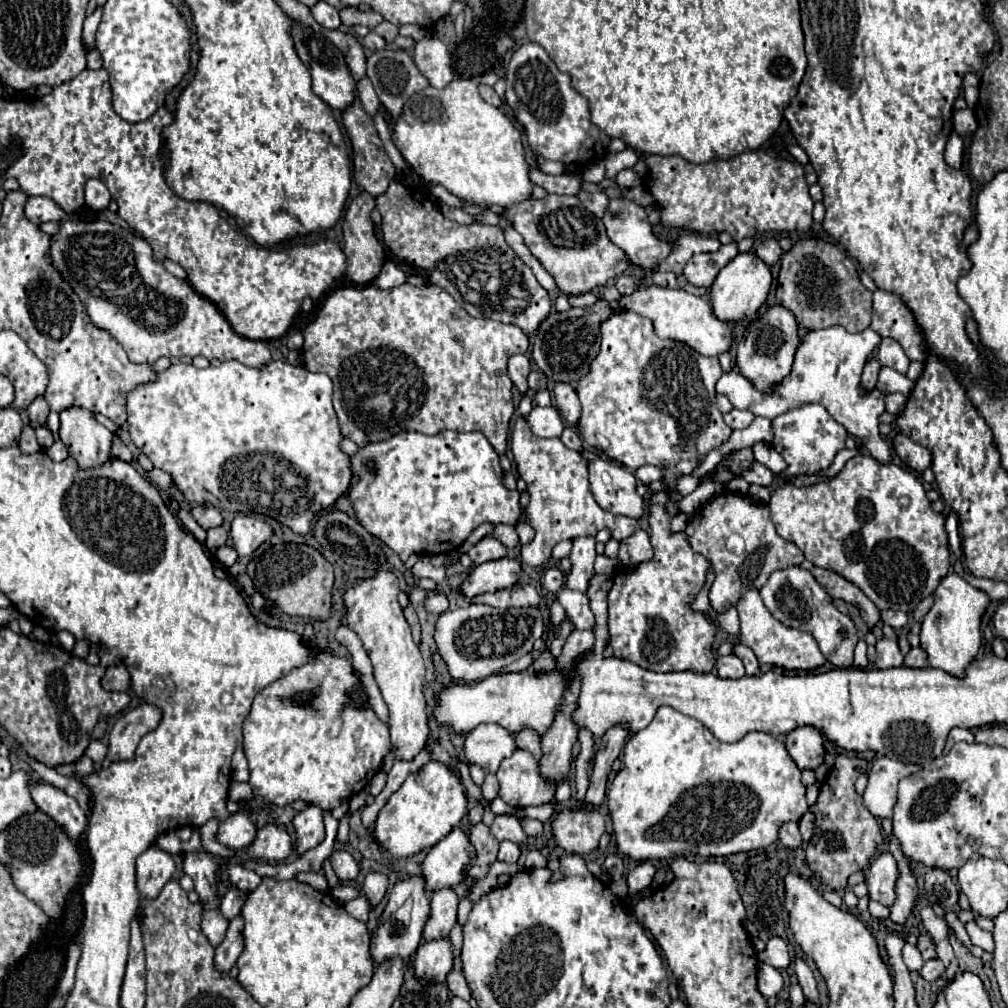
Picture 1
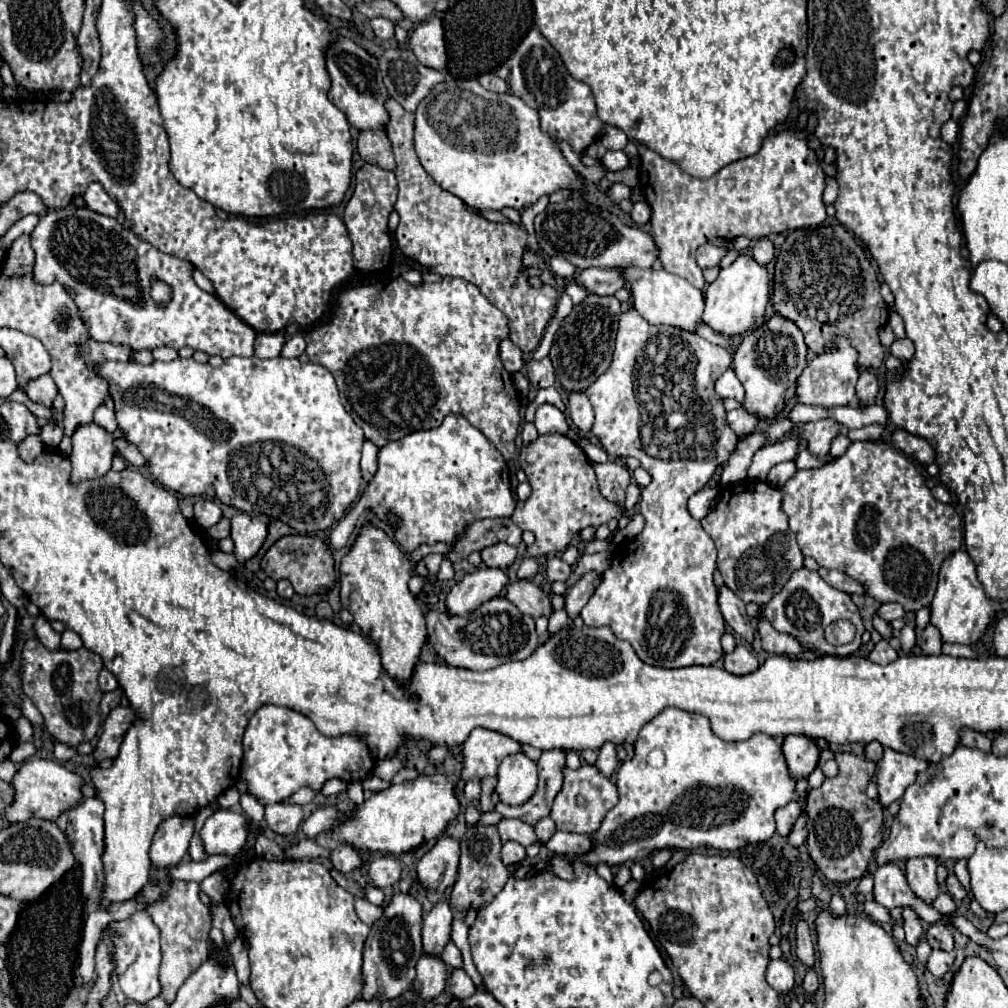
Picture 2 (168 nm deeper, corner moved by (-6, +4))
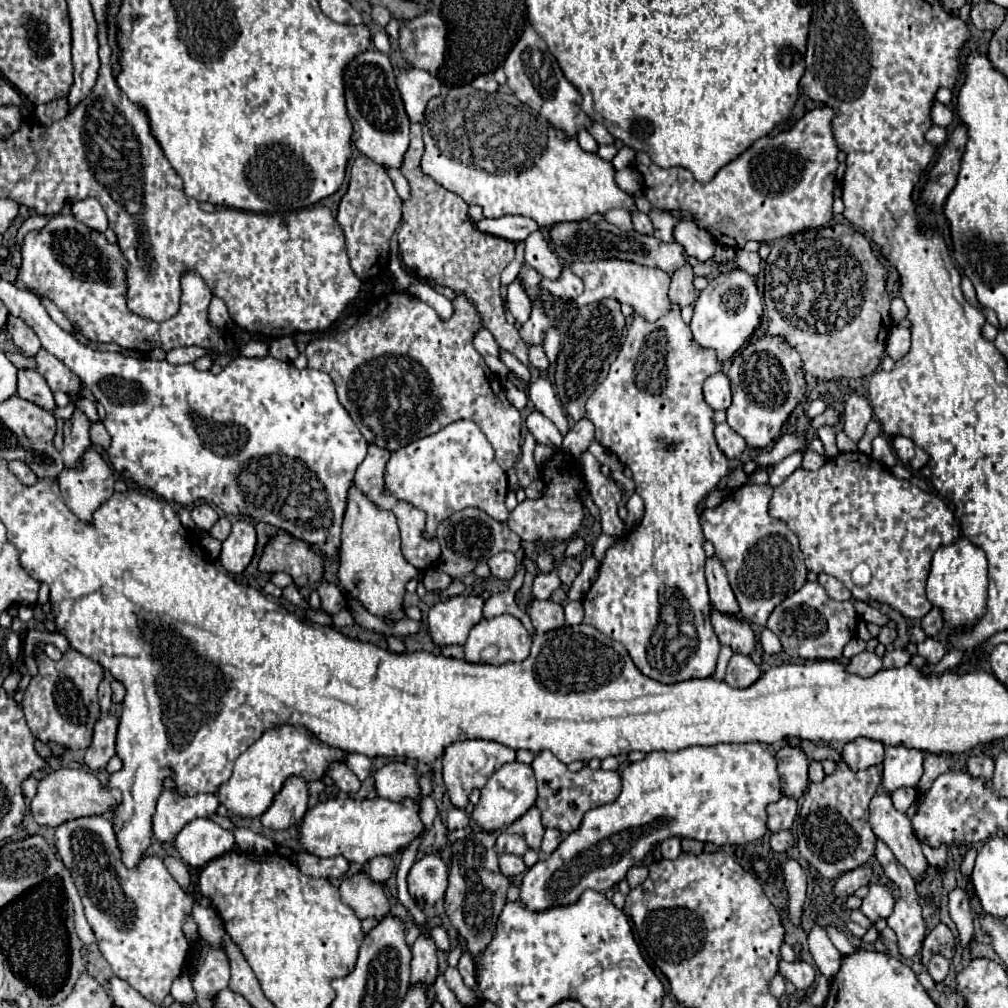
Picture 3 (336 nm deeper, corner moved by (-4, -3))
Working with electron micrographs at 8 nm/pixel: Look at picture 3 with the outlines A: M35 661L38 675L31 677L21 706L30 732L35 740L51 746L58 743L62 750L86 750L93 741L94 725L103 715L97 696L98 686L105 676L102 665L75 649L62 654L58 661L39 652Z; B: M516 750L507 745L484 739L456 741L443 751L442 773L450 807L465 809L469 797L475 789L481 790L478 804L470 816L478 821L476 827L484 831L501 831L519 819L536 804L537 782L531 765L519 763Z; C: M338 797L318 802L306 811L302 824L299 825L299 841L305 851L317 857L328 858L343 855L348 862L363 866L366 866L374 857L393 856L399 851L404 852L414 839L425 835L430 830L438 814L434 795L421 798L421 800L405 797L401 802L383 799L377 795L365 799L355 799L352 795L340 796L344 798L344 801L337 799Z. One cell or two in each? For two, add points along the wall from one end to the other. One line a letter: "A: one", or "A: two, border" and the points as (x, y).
A: one
B: two, border (514, 760), (502, 764), (487, 779), (481, 790)
C: two, border (419, 800), (420, 817), (424, 834)

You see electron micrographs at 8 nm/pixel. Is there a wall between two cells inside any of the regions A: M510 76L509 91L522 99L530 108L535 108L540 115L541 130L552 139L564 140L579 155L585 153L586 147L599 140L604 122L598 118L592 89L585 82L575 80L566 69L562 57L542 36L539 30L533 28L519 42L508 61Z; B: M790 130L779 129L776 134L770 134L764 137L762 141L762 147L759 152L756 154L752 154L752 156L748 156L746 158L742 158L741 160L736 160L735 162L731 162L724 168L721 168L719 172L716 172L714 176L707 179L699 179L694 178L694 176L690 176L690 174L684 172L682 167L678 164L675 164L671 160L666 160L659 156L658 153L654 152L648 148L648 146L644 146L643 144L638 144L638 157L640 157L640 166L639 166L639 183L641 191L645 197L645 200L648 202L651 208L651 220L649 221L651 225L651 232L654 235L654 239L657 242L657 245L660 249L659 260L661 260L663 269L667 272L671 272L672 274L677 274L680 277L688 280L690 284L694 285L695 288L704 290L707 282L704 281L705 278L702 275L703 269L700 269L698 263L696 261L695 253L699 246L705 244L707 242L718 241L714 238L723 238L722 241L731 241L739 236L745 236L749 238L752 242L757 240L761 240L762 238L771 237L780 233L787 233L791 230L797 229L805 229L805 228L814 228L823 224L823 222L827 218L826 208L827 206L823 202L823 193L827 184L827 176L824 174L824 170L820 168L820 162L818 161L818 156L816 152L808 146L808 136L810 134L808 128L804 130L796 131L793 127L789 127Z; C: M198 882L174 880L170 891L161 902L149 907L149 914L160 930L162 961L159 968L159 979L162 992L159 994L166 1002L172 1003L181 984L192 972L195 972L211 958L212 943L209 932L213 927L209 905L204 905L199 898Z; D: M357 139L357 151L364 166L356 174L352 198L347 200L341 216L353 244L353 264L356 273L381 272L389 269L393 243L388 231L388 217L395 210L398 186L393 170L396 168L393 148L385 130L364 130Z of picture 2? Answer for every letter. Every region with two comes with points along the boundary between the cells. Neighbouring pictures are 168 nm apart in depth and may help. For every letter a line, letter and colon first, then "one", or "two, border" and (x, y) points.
A: one
B: one
C: one
D: two, border (364, 163), (374, 163), (392, 171)

